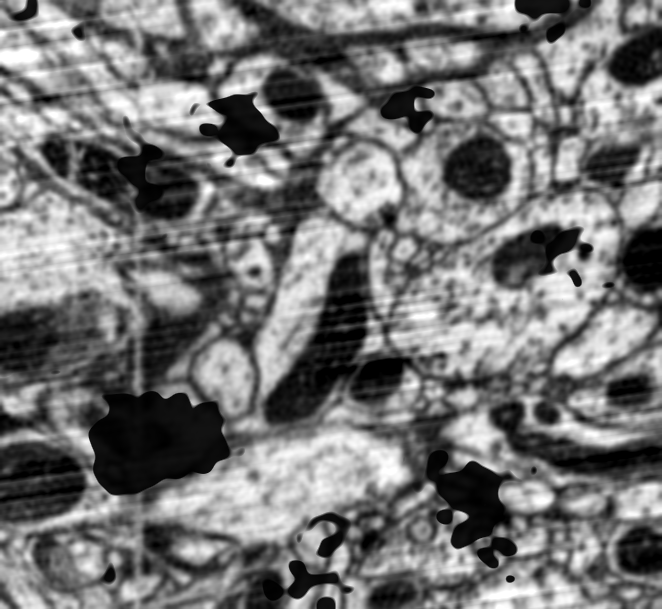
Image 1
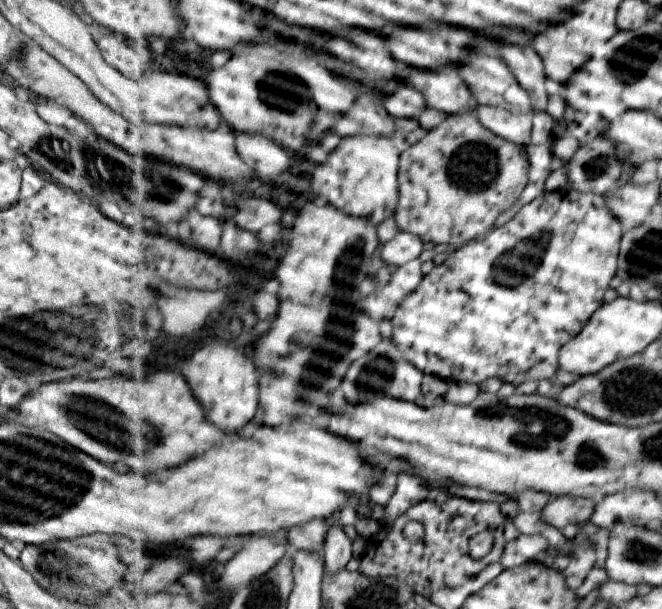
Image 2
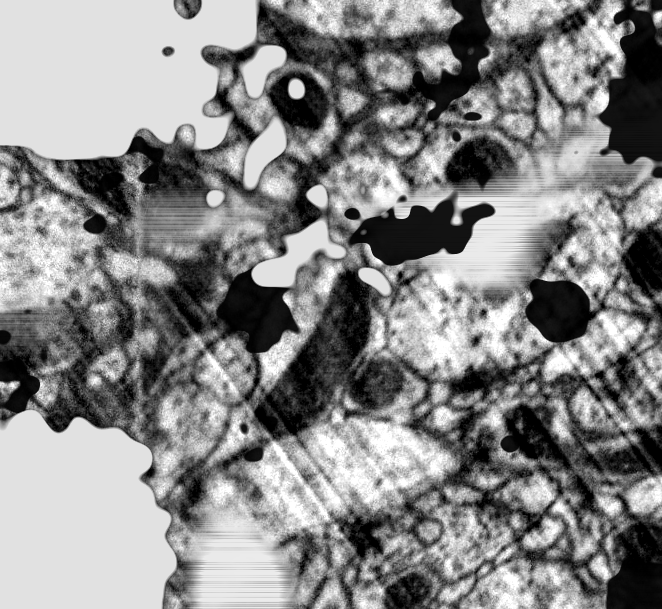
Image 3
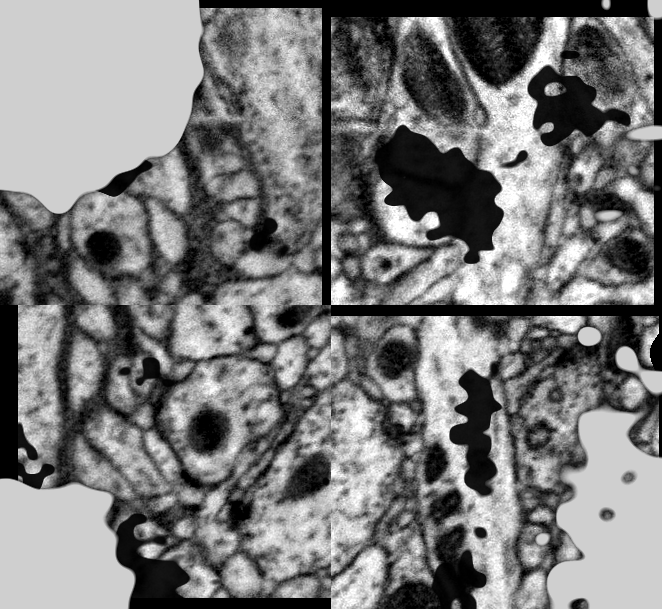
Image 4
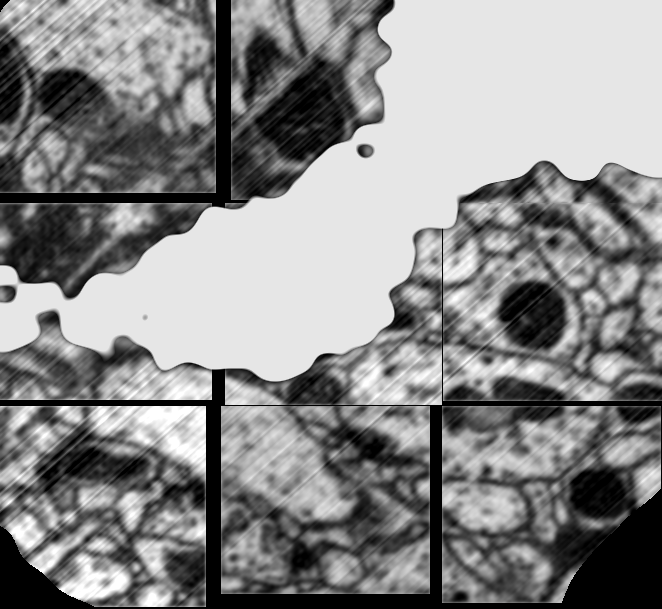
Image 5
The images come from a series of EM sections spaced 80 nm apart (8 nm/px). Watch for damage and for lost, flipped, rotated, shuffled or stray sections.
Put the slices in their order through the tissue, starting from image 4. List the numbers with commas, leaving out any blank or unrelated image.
4, 2, 1, 3, 5

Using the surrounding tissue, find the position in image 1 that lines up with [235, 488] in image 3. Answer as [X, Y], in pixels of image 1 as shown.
[235, 488]

